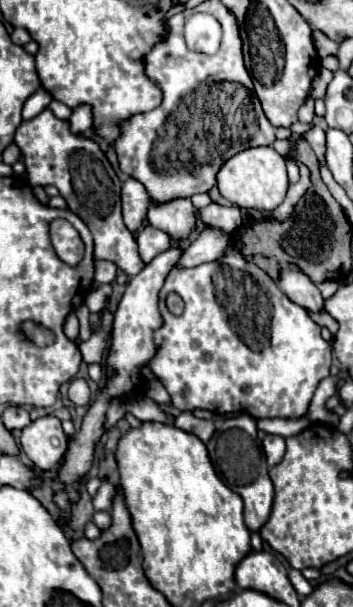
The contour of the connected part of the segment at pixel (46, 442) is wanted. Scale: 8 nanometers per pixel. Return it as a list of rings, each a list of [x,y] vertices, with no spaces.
[[[55,416],[33,420],[27,428],[23,428],[21,448],[35,468],[55,468],[59,458],[67,452],[67,438],[61,428],[61,420]]]

